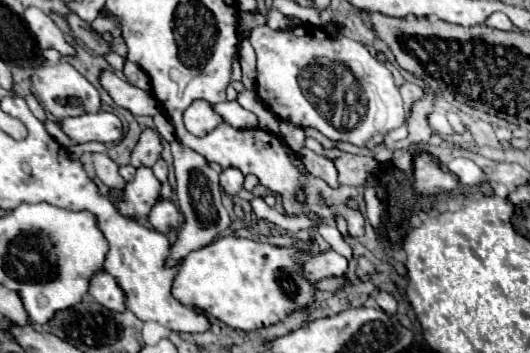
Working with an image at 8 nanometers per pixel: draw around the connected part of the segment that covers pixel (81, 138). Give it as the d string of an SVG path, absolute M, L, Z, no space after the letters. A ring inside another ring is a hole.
M112 112L84 114L76 118L64 118L62 130L74 142L118 142L122 138L122 122Z

